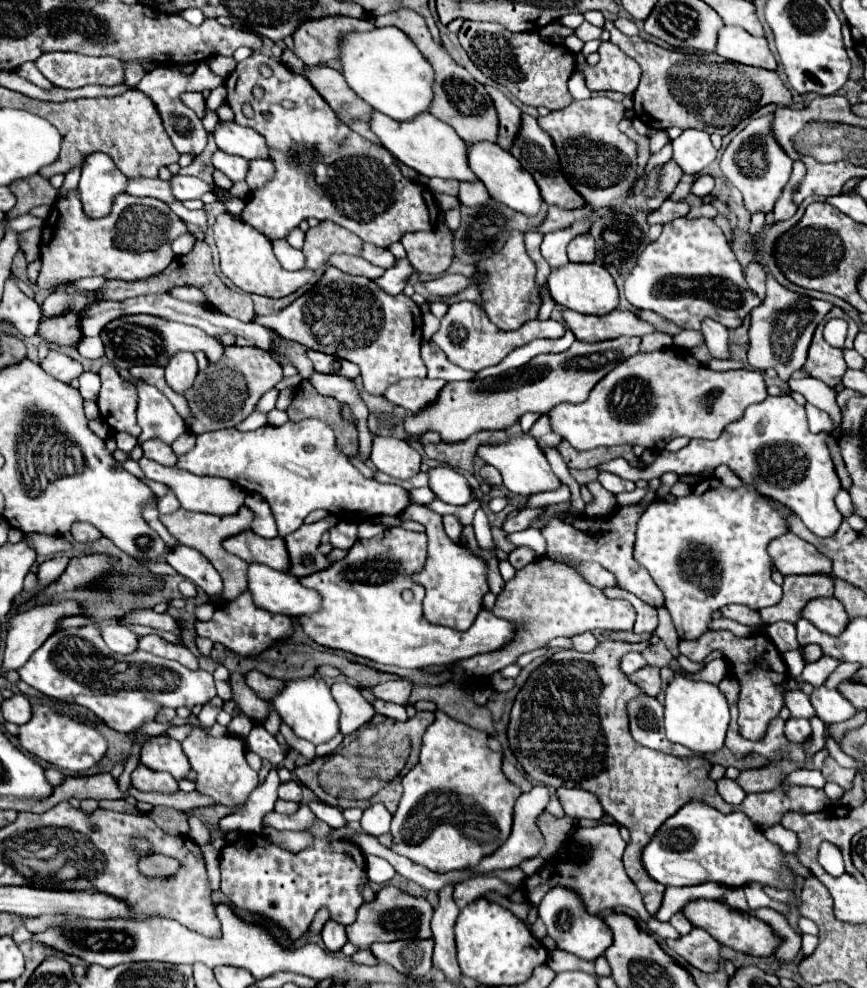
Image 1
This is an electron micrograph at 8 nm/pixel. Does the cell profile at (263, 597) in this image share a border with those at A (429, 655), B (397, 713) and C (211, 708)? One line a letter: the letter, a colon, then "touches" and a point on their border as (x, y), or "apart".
A: touches (318, 598)
B: apart
C: apart

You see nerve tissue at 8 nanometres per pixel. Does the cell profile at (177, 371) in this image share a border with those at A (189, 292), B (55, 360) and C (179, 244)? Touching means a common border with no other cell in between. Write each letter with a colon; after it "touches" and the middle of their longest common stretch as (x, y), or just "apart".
A: apart
B: apart
C: apart

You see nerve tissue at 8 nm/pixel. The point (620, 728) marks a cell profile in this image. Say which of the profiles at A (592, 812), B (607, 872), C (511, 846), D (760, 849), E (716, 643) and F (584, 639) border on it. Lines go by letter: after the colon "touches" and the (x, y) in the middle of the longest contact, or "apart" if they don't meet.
A: touches (587, 791)
B: touches (634, 883)
C: touches (546, 786)
D: touches (673, 815)
E: apart
F: touches (586, 651)

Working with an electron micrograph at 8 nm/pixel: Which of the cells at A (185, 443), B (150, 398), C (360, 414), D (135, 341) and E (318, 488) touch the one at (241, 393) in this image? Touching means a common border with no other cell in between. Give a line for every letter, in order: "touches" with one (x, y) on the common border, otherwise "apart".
A: touches (192, 433)
B: touches (184, 423)
C: apart
D: touches (219, 356)
E: touches (216, 429)

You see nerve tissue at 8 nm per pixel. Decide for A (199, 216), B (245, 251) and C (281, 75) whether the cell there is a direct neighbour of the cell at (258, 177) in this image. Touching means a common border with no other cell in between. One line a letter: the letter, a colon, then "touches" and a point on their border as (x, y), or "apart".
A: apart
B: apart
C: touches (269, 178)

